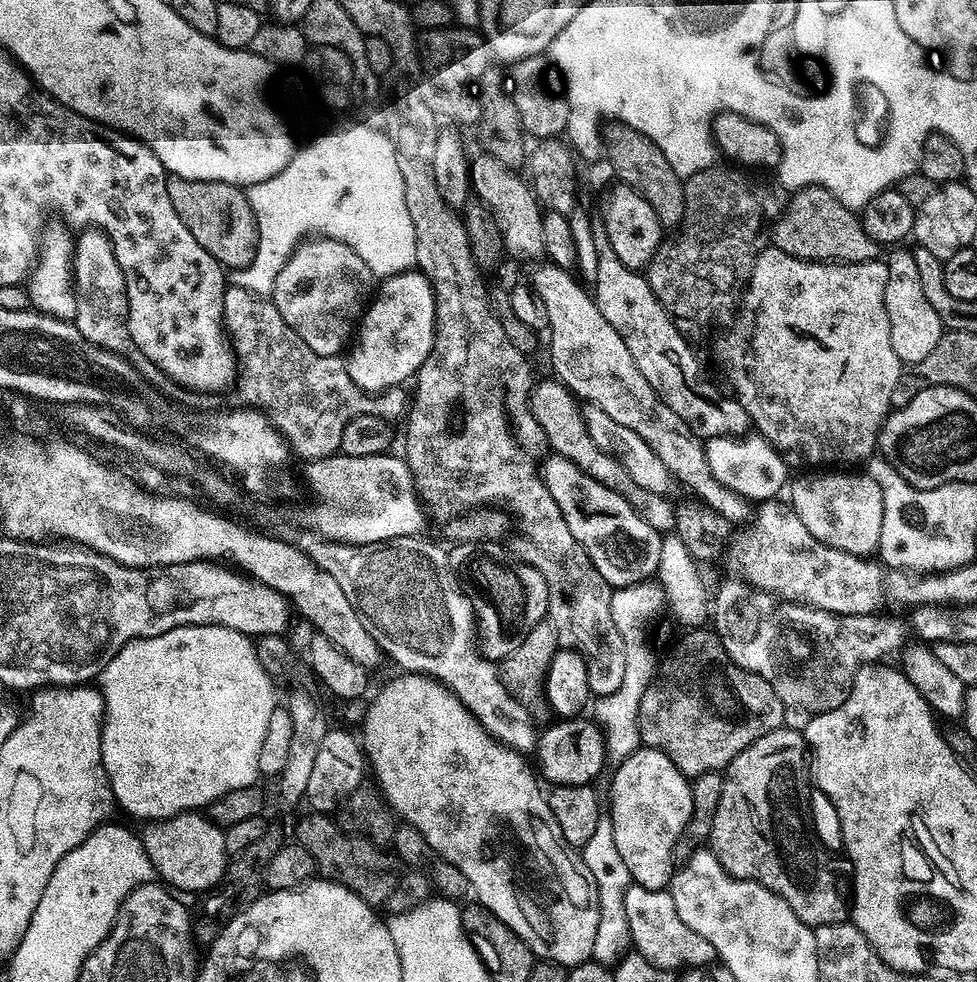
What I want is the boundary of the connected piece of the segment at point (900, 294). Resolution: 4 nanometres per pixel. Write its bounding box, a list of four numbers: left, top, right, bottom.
[886,246,945,365]

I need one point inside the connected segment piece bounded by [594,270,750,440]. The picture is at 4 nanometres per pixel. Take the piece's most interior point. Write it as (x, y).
(658, 348)

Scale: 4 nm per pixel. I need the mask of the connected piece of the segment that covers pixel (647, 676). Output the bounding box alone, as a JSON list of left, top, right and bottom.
[594,582,666,765]

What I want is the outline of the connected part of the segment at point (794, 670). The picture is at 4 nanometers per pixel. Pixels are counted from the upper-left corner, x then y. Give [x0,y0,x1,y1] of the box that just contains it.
[710,578,904,714]

